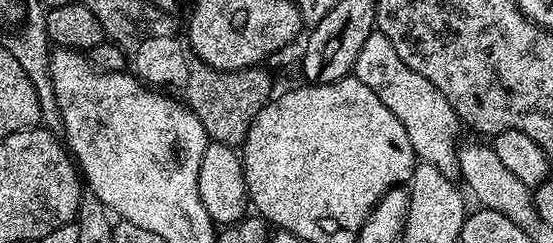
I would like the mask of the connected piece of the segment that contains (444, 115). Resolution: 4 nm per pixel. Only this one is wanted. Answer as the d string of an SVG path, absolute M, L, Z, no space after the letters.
M375 31L369 36L367 43L363 43L363 51L359 51L359 59L353 65L353 73L363 83L367 83L367 87L371 87L371 91L379 95L379 103L383 103L383 107L387 107L387 111L391 111L391 115L395 115L395 119L403 123L403 131L407 131L407 139L411 139L411 147L418 158L424 164L439 167L443 175L456 178L459 173L457 132L462 132L461 121L451 103L443 99L441 92L431 83L427 83L423 75L411 71L411 67L407 67L403 59L399 59L387 35Z

